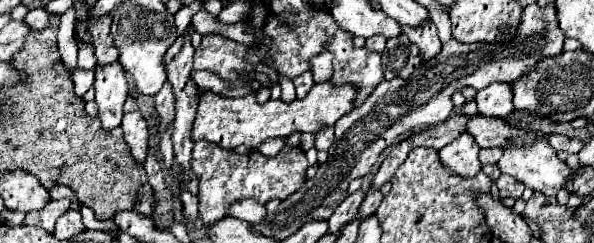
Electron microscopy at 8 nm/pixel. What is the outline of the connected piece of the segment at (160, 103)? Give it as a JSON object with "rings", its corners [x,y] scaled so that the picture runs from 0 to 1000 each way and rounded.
{"rings":[[[281,333],[278,350],[274,350],[274,366],[261,391],[261,449],[264,449],[264,473],[268,473],[268,490],[271,490],[271,506],[268,506],[268,523],[264,523],[264,564],[271,572],[281,539],[285,539],[285,523],[288,523],[288,506],[291,506],[291,490],[295,490],[295,440],[291,440],[291,383],[288,383],[288,342]]]}

